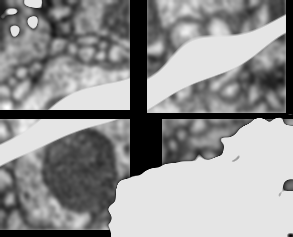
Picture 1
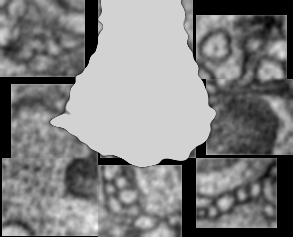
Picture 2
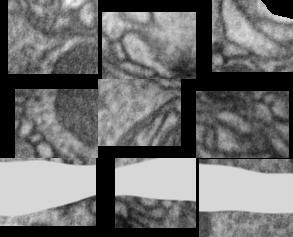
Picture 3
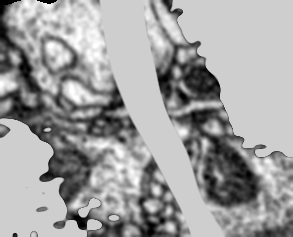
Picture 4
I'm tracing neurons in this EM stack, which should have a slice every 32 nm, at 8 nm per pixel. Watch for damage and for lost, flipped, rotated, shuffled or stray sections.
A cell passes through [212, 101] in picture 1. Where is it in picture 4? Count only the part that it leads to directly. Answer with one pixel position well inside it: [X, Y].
[206, 78]

